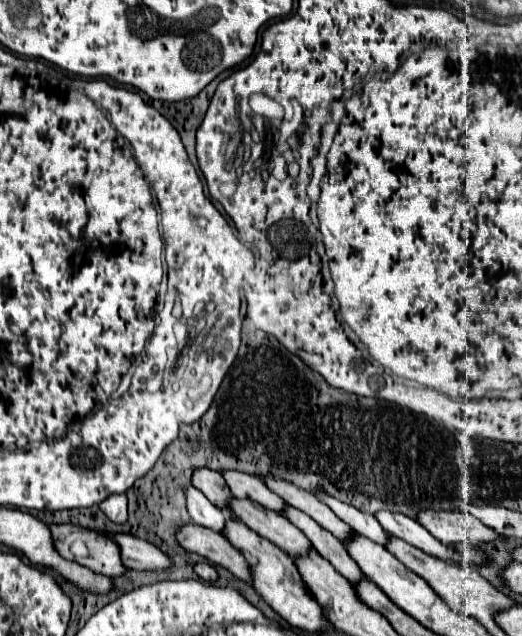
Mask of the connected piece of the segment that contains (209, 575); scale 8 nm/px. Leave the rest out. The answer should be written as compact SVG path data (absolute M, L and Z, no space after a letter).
M197 563L197 565L195 565L195 573L197 573L203 581L217 581L217 579L219 579L217 569L215 569L213 565L209 565L209 563Z

